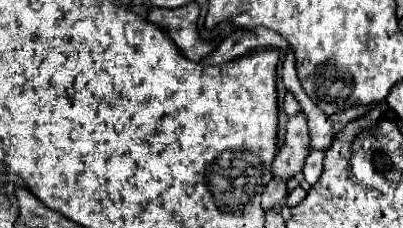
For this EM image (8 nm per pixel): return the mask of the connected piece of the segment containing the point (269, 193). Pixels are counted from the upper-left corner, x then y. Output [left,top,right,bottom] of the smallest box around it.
[262,177,286,211]

